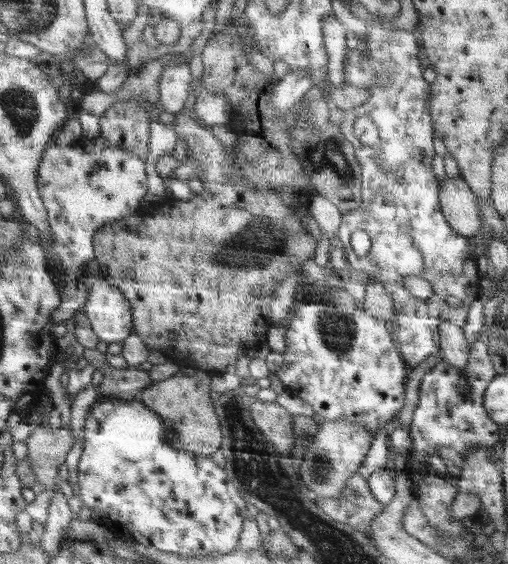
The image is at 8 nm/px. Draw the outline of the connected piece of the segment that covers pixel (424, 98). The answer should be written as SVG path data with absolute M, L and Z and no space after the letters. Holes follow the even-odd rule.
M383 20L377 26L369 26L369 36L367 36L367 58L361 58L357 48L347 50L345 54L345 82L355 88L365 88L369 90L371 98L363 102L359 108L347 110L345 112L345 122L341 126L345 138L349 140L355 160L359 166L361 174L361 204L359 208L343 214L341 222L343 226L339 228L339 240L345 246L345 256L349 268L361 270L363 278L373 278L375 282L381 284L381 288L389 294L393 300L393 310L395 310L395 324L397 324L397 342L399 342L399 352L405 356L405 364L415 368L415 364L423 362L427 356L437 352L441 348L441 336L439 336L439 324L441 318L451 322L453 326L465 326L465 316L467 308L473 302L473 294L477 298L479 294L479 280L481 274L477 272L477 258L471 256L469 246L465 242L465 236L457 234L449 222L445 222L445 214L439 212L441 202L437 202L439 188L435 184L433 172L431 172L431 158L433 158L433 148L431 148L431 114L429 112L429 88L427 82L421 80L421 66L417 60L417 44L415 44L415 34L413 32L389 32L389 22ZM357 118L369 118L377 132L377 144L373 146L361 146L359 140L353 134L353 124ZM377 200L383 200L381 204L389 202L395 208L395 216L379 216L377 214ZM353 232L365 232L371 240L371 250L359 258L353 254L349 246L349 236ZM407 278L423 278L431 286L431 296L429 300L419 300L409 294Z

